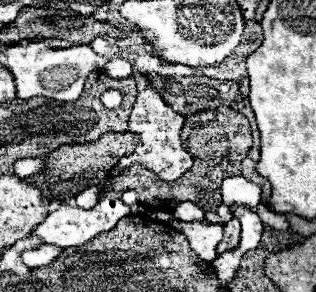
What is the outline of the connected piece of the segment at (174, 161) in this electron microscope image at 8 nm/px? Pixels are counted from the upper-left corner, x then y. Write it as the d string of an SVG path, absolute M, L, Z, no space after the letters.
M147 85L143 91L139 91L137 101L133 105L131 119L129 119L129 131L139 135L139 143L137 143L131 157L123 157L119 161L119 165L111 171L111 177L117 175L119 171L123 171L125 167L133 165L133 163L143 163L147 169L157 173L163 181L179 179L193 165L193 157L183 149L183 143L179 137L183 121L185 121L185 117L175 113L151 85Z

